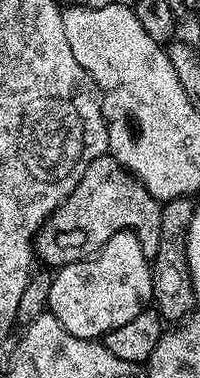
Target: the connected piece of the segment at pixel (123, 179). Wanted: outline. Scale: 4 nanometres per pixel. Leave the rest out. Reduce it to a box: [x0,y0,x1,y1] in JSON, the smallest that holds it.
[33,155,162,267]

